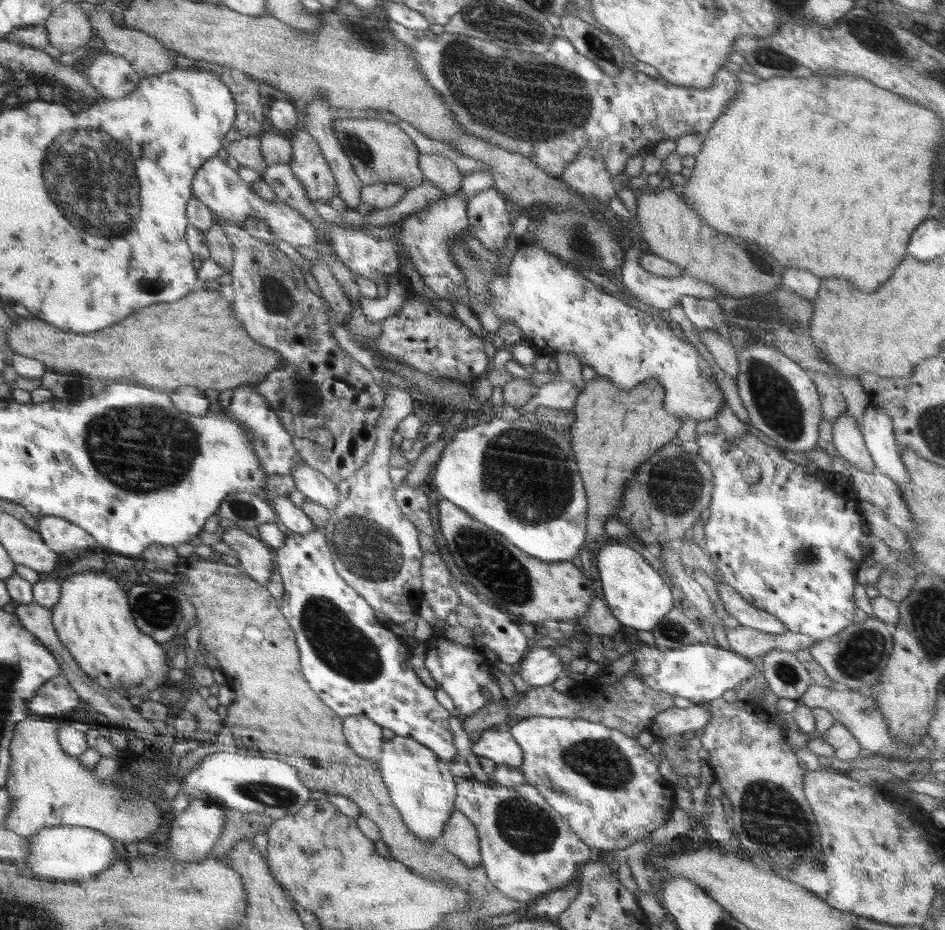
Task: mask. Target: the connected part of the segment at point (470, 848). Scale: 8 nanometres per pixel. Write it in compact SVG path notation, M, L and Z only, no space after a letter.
M455 809L445 822L440 843L469 867L480 866L481 852L476 827L460 810Z

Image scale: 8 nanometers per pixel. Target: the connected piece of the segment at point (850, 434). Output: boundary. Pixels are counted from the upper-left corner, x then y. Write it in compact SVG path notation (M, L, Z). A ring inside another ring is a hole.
M842 414L833 424L832 444L840 458L860 472L873 472L876 468L866 449L858 423L848 414Z

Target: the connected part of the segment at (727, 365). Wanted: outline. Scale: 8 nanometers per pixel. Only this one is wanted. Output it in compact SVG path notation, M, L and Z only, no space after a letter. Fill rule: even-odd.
M699 330L699 339L714 357L716 364L726 375L737 378L739 362L735 346L721 332Z

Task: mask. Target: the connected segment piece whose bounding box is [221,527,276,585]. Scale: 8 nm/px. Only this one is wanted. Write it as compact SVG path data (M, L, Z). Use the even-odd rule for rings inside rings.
M230 527L221 535L222 541L232 549L232 554L238 557L246 574L254 582L268 584L274 572L275 550L238 527Z

